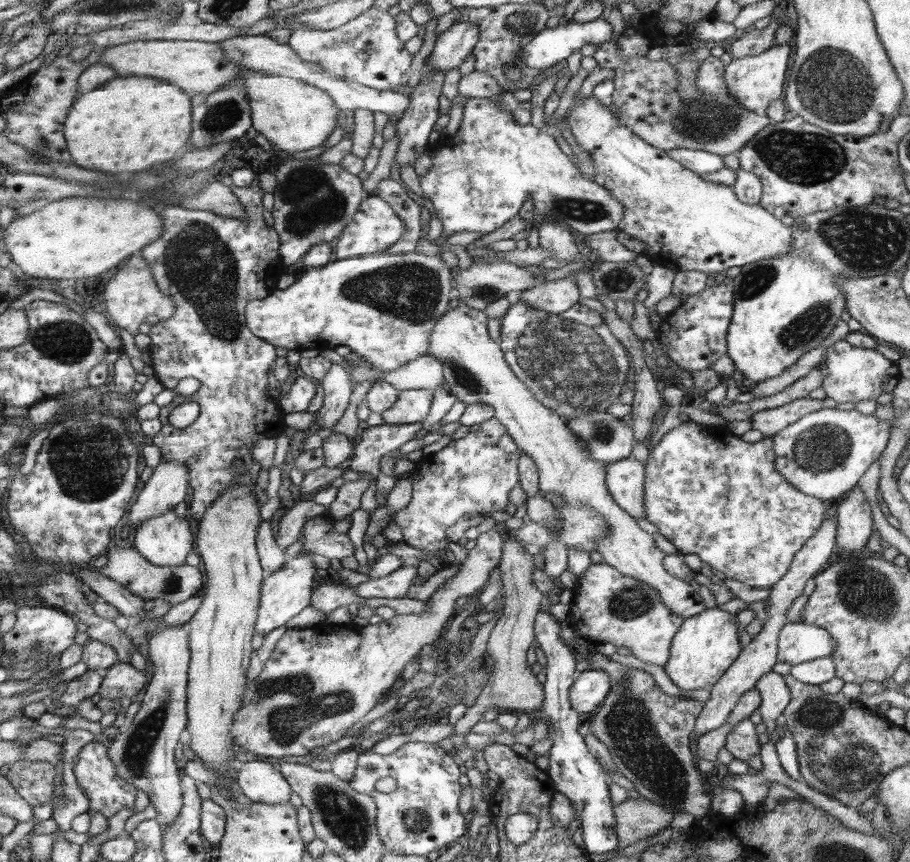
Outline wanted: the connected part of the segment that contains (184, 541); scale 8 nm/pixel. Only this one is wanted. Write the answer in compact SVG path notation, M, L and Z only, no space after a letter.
M173 510L160 513L140 522L138 527L131 531L130 543L136 548L137 552L140 552L155 566L168 566L169 568L179 566L184 564L186 556L192 553L192 548L194 548L191 522L190 518L178 517Z

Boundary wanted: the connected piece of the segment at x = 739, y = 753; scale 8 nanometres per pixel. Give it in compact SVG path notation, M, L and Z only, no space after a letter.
M749 718L738 722L736 726L726 734L724 748L731 752L735 758L748 760L754 754L759 754L760 746L764 739L756 734L756 725Z

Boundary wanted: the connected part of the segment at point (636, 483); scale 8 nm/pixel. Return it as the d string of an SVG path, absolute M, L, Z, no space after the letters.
M629 457L608 463L605 471L605 484L613 500L630 513L630 516L646 518L643 505L645 464Z

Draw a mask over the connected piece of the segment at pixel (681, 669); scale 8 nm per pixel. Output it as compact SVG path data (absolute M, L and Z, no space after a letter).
M708 607L692 618L683 619L674 635L670 658L664 664L664 669L672 682L682 690L710 688L729 670L741 652L738 624L734 616L719 607Z

